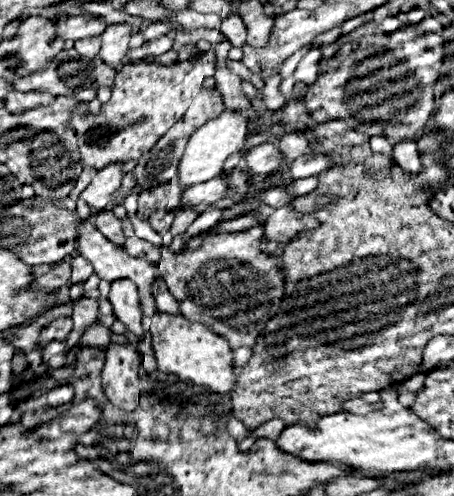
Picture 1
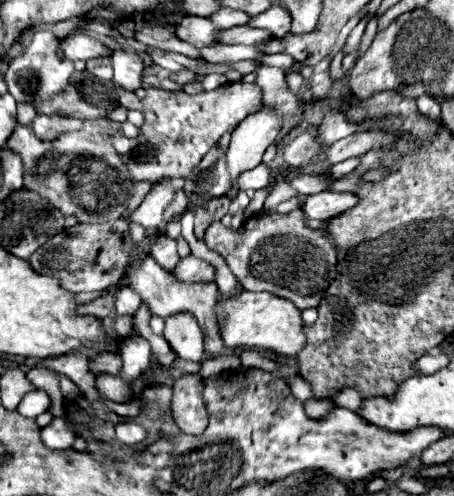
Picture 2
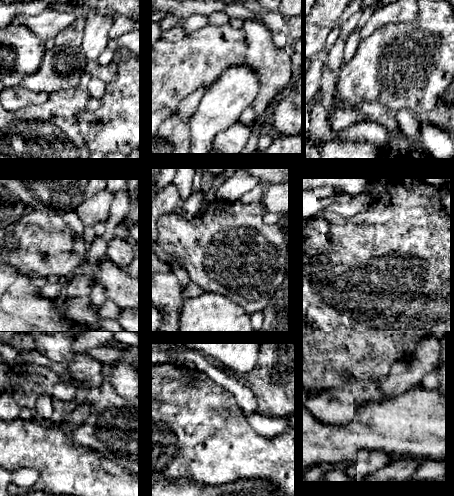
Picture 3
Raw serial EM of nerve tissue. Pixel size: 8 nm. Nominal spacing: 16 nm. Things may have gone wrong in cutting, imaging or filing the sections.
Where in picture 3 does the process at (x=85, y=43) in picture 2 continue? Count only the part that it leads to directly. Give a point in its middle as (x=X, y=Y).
(x=46, y=25)

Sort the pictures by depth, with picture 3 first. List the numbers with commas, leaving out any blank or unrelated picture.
3, 2, 1

